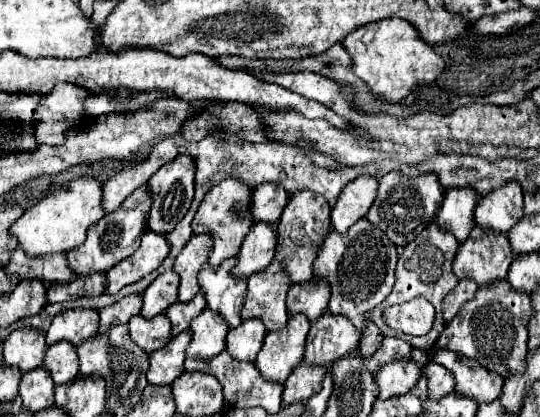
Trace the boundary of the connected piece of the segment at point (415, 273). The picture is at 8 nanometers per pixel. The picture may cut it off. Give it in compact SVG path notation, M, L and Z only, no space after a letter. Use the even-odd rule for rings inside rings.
M433 221L425 233L421 233L421 237L415 237L413 241L409 241L409 245L403 247L403 253L399 255L399 261L397 261L397 267L395 267L395 287L391 291L391 295L381 303L377 305L373 311L367 313L367 319L375 321L377 327L383 331L385 337L399 337L403 339L405 343L409 343L411 347L417 347L417 349L431 349L435 343L437 343L437 337L441 333L441 329L445 327L443 323L443 315L441 315L441 303L443 303L443 297L457 287L459 279L455 277L453 273L453 259L455 259L455 253L457 253L457 239L453 233L447 233L447 231L441 231L439 225ZM415 297L425 297L429 303L433 303L435 307L435 323L433 323L433 329L431 333L427 333L425 337L411 337L411 335L405 335L405 333L399 333L399 331L393 331L391 327L387 327L387 323L383 323L383 309L387 305L393 305L393 303L401 303L401 301L411 301Z

